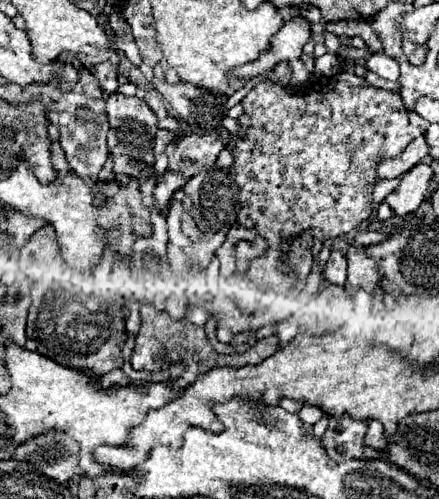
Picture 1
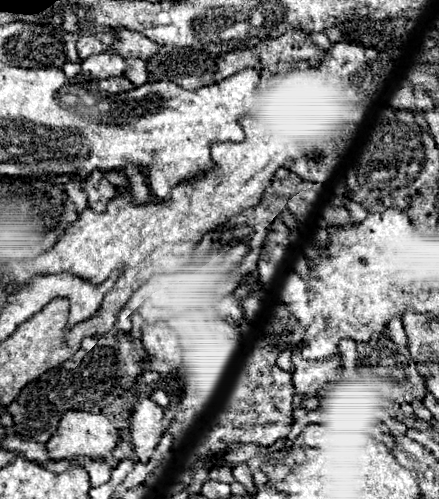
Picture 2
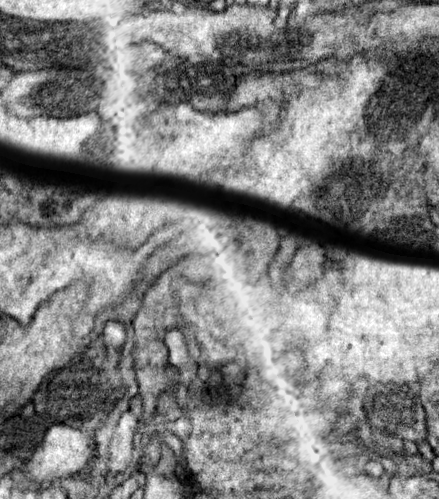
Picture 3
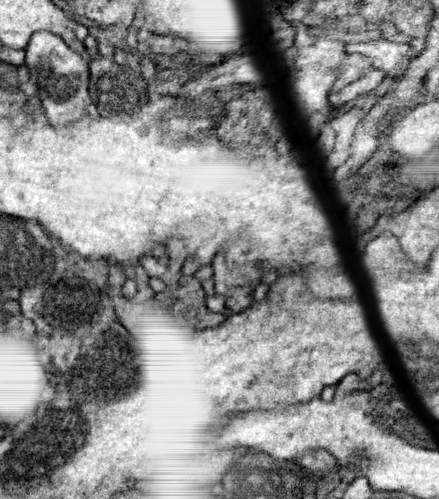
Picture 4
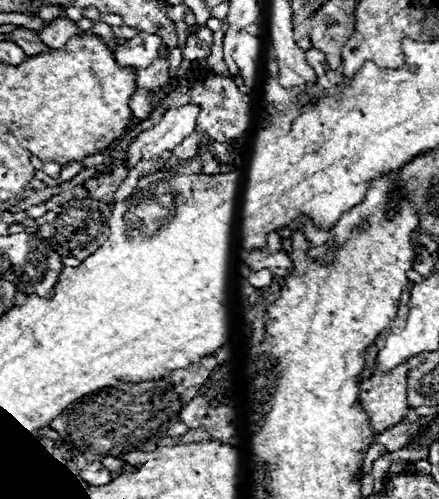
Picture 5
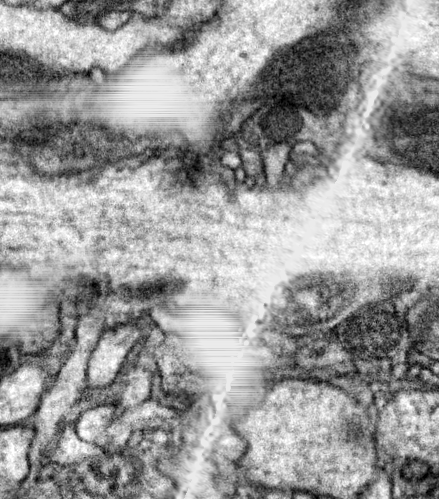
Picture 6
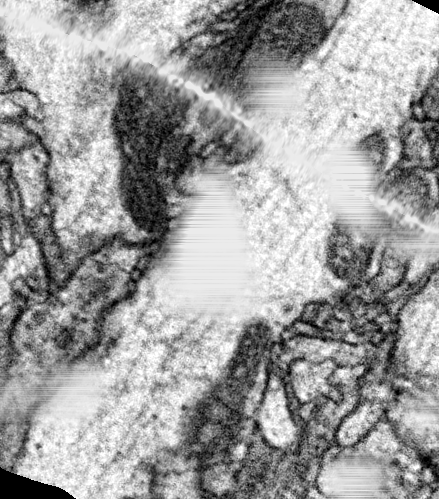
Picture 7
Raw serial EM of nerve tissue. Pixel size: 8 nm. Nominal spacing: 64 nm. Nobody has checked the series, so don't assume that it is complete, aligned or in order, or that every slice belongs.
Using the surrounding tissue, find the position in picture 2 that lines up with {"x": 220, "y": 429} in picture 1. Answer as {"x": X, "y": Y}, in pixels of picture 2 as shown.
{"x": 216, "y": 154}

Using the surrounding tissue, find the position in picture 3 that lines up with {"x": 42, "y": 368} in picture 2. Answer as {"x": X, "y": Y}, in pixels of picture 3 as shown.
{"x": 63, "y": 354}

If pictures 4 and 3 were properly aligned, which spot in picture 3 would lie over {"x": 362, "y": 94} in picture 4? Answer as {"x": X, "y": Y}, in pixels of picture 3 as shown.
{"x": 118, "y": 485}

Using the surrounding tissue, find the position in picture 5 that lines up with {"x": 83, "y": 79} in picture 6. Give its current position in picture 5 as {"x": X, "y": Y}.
{"x": 438, "y": 262}

